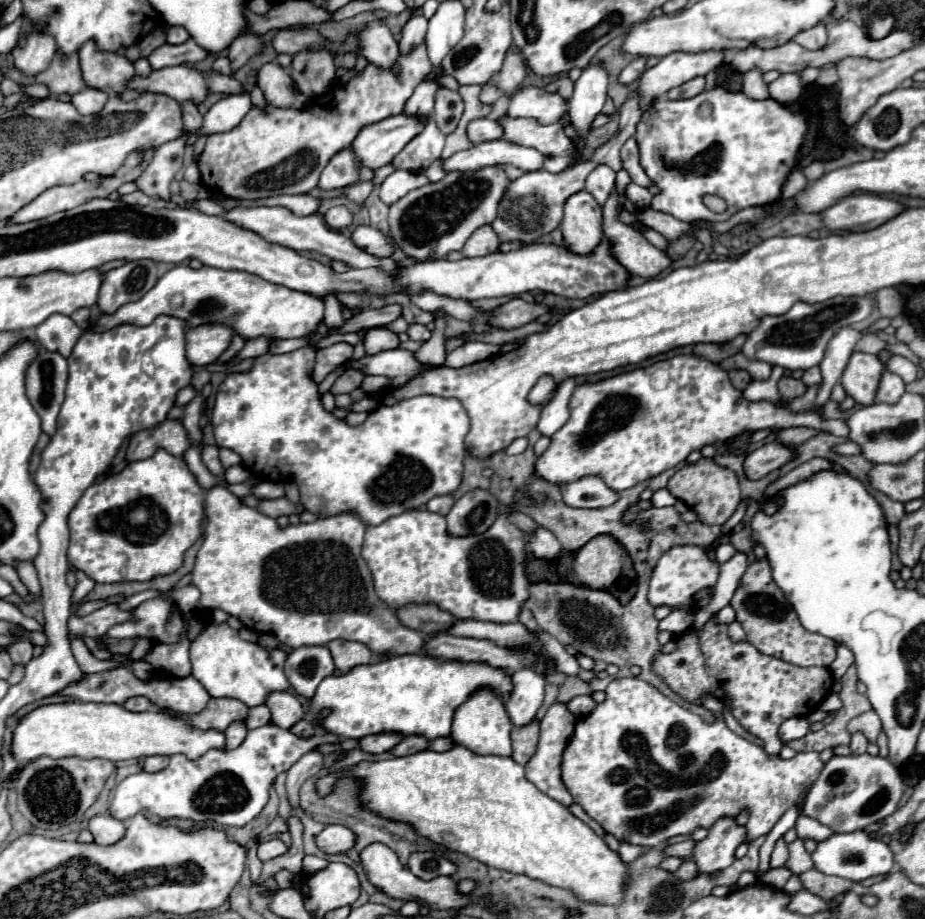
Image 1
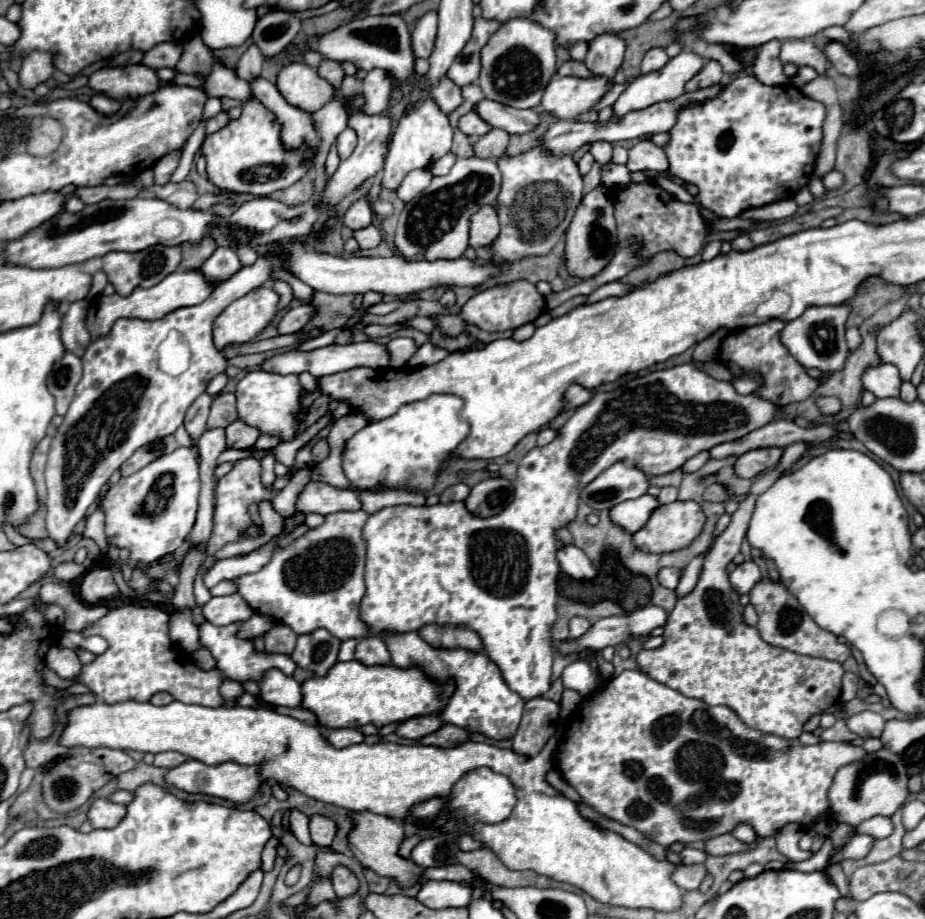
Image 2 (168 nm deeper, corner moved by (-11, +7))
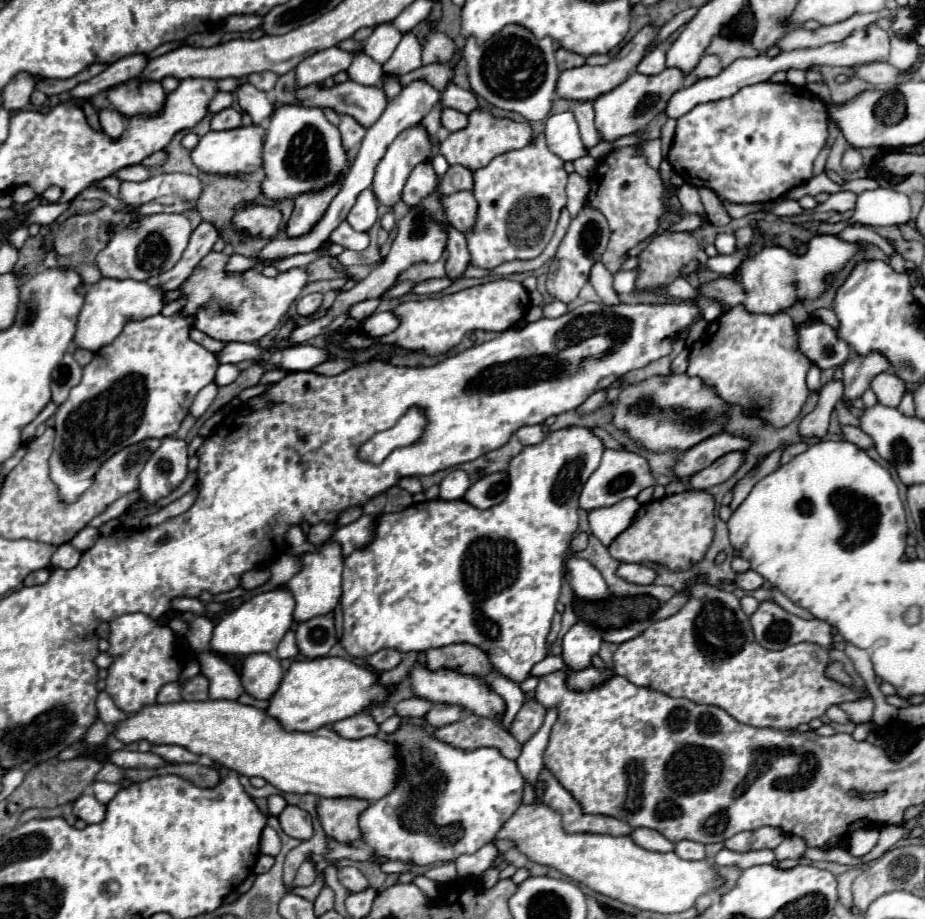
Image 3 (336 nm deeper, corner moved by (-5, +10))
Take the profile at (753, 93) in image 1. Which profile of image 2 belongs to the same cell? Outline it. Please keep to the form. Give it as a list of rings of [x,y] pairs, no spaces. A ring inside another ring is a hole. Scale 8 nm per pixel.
[[[771,40],[759,48],[759,54],[753,62],[753,74],[759,82],[767,86],[781,86],[787,84],[787,76],[783,74],[783,64],[779,60],[779,40]]]

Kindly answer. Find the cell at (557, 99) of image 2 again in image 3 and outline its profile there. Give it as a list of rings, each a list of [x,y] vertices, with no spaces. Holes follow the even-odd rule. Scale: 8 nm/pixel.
[[[649,25],[643,27],[643,29],[619,51],[619,55],[617,55],[615,59],[611,59],[611,61],[609,61],[607,65],[603,65],[603,67],[583,65],[583,67],[575,67],[575,69],[563,71],[563,73],[559,75],[557,89],[555,89],[557,97],[561,97],[561,99],[571,99],[571,101],[595,101],[599,95],[603,95],[603,93],[615,89],[619,83],[623,83],[623,81],[629,77],[629,73],[631,73],[631,71],[637,67],[637,63],[643,59],[645,47],[647,47],[647,43],[655,37],[655,33],[657,33],[657,29],[653,29],[653,27],[649,27]]]

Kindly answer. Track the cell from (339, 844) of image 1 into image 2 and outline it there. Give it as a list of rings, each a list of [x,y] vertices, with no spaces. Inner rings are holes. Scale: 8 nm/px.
[[[311,816],[309,818],[309,832],[311,832],[313,844],[317,844],[317,846],[331,846],[333,836],[337,832],[337,826],[325,816]]]

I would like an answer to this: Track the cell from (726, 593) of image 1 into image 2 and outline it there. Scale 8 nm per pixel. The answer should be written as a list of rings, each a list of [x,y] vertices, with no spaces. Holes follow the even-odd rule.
[[[747,560],[743,564],[739,564],[731,574],[729,574],[729,582],[733,586],[733,590],[737,594],[749,594],[749,590],[761,580],[761,570],[755,562]]]

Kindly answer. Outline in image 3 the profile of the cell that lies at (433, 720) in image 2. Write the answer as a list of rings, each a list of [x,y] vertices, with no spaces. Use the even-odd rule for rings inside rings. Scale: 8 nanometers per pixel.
[[[433,705],[431,711],[425,715],[425,721],[433,727],[443,727],[443,725],[459,721],[463,715],[465,715],[463,709],[455,705]]]

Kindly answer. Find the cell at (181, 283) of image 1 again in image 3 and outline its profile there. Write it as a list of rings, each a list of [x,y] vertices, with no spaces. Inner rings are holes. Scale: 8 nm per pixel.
[[[103,279],[85,291],[85,307],[77,317],[77,331],[73,341],[77,347],[89,349],[91,353],[95,353],[101,347],[109,345],[121,333],[125,321],[157,315],[161,313],[163,307],[165,307],[165,293],[163,289],[159,289],[159,285],[151,281]]]

